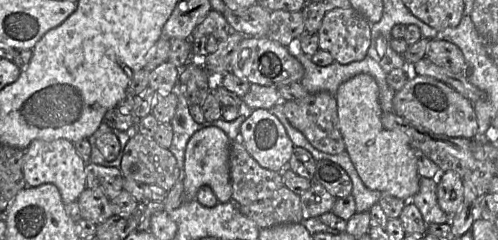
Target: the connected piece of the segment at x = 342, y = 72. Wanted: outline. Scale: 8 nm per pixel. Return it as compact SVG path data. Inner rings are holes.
M294 39L287 48L290 54L302 64L304 75L300 83L310 94L325 91L335 96L337 89L345 81L358 74L369 74L378 85L382 111L394 112L393 97L396 92L388 84L387 73L370 56L367 55L363 60L347 65L334 61L328 66L320 67L312 61L311 57L302 52L299 39Z

